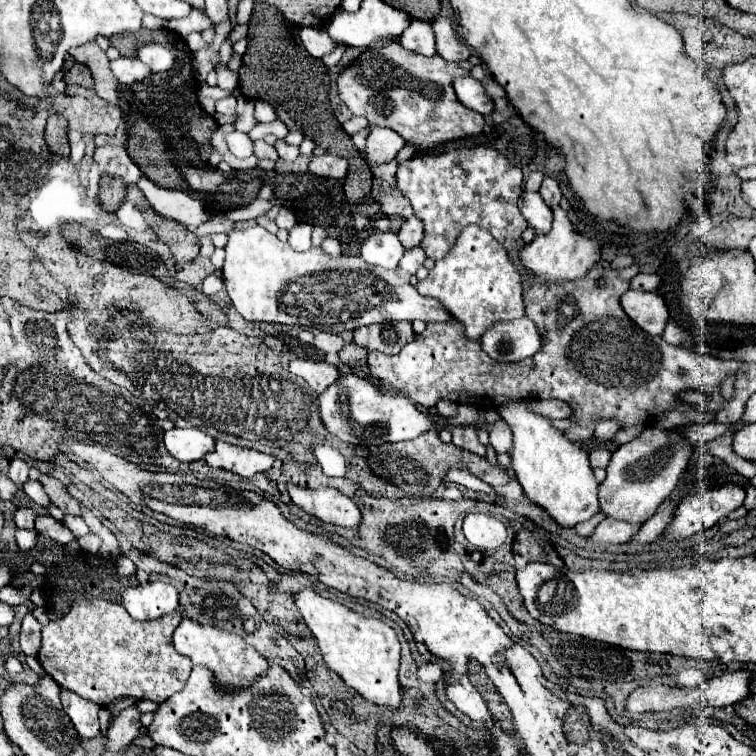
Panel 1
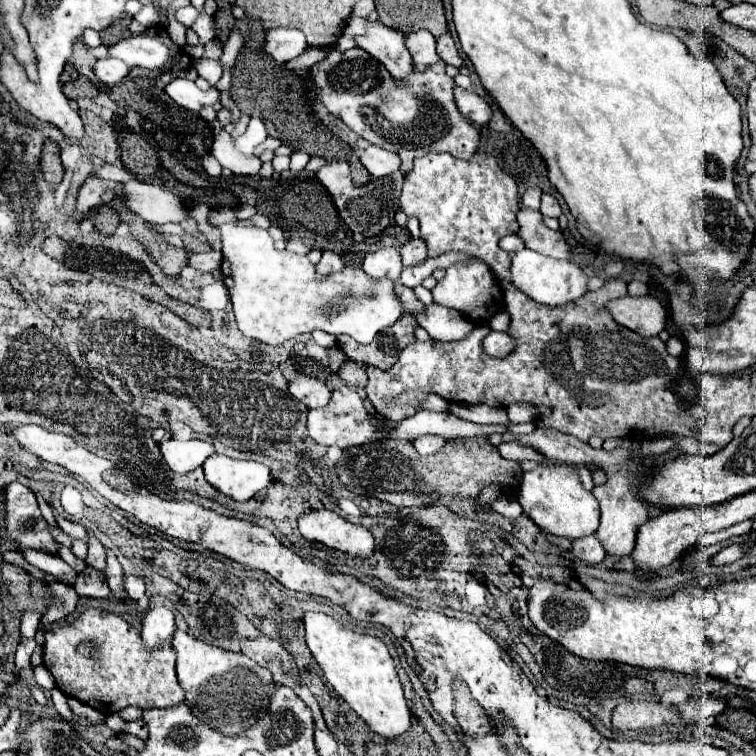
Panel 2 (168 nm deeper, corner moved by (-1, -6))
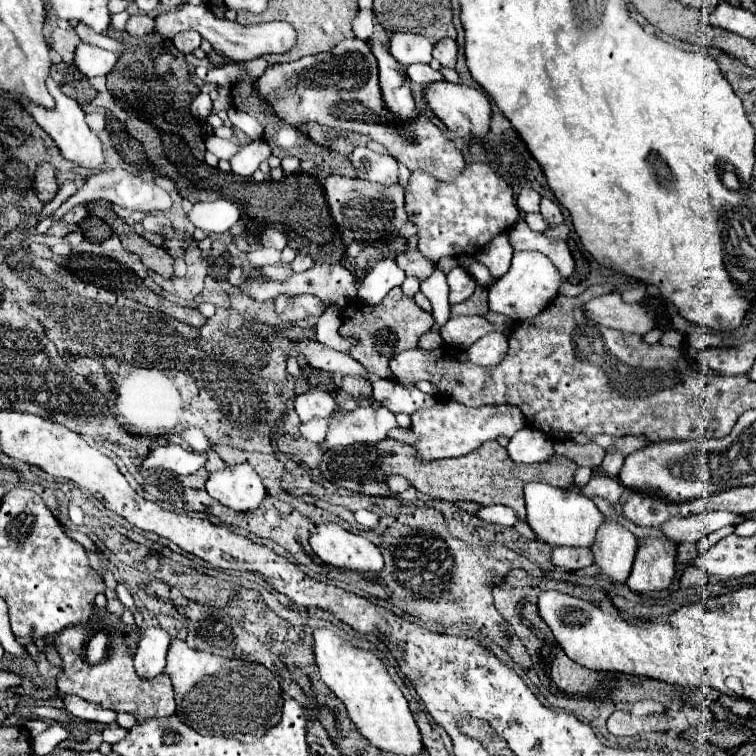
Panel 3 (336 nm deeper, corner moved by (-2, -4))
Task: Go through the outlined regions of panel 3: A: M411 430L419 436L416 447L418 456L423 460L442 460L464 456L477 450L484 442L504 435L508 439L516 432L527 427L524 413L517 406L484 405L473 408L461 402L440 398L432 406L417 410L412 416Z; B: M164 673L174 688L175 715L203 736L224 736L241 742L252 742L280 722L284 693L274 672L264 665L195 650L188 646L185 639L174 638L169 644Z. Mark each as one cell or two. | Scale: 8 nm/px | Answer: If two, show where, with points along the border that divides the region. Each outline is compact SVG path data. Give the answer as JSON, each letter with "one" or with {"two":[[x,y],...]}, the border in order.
{"A":"one","B":"one"}

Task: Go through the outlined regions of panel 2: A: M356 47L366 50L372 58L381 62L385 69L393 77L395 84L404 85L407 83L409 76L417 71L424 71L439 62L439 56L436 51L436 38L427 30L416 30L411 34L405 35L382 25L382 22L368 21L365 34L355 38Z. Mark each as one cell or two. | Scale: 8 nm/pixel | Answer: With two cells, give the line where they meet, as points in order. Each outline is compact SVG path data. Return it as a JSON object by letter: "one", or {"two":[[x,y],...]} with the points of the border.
{"A":{"two":[[406,35],[404,37],[404,45],[410,53],[414,68]]}}

